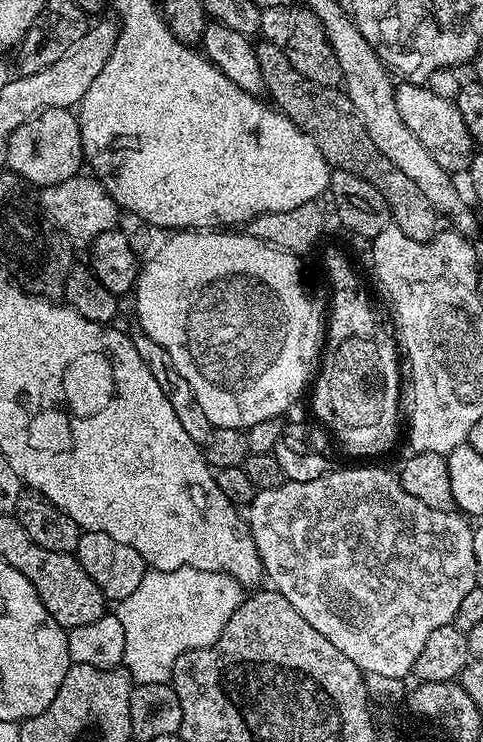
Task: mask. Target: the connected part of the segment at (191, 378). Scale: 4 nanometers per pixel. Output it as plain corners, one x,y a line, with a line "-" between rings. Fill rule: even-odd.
180,230
172,236
141,267
136,278
134,297
136,296
136,316
140,319
139,331
145,332
166,354
170,354
170,362
178,366
178,374
190,382
190,390
194,390
194,398
198,398
198,406
202,406
202,414
212,423
213,428
239,428
246,430
254,426
254,422
266,422
266,418
283,417
284,411
299,398
305,395
314,376
314,365
318,360
316,347
322,344
322,320
316,317
312,309
312,300
300,281
300,263
291,252
283,252
272,244
264,244
258,238
241,234
236,230

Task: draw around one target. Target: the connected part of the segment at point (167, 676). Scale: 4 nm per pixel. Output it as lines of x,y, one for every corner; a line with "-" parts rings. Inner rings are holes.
179,568
173,572
145,571
138,590
130,598
115,605
114,615
126,630
126,654
123,667
136,684
166,684
171,681
174,662
184,652
210,646
230,622
230,614
242,599
242,585
227,572
207,572
193,568

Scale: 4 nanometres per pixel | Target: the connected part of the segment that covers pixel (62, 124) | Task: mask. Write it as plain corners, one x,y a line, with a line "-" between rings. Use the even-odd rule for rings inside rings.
48,108
30,117
10,134
3,159
8,162
7,171
17,172
32,186
49,188
74,178
85,163
77,113
67,108

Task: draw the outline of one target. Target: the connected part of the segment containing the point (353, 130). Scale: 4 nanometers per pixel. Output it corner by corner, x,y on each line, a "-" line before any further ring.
261,39
255,45
258,66
262,69
264,92
272,95
271,103
288,119
300,125
300,129
322,150
332,168
341,168
350,174
358,174
386,198
386,206
392,215
392,224
406,234
406,238
415,240
431,240
438,231
436,207
418,190
418,186
406,173
398,170
378,146
374,146
370,134
366,134
366,126
358,118
354,106
340,88
327,88
310,82
310,78
302,78
294,66
290,66
288,53
274,46
269,40

